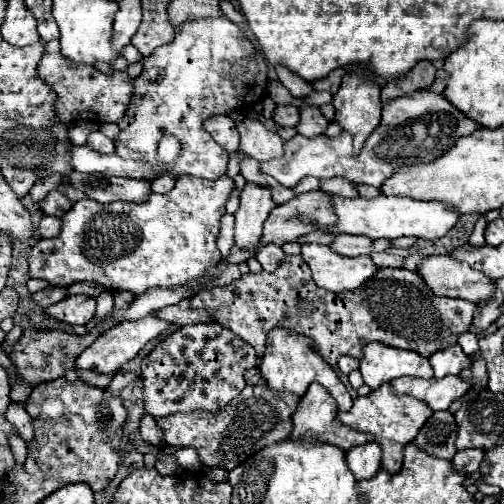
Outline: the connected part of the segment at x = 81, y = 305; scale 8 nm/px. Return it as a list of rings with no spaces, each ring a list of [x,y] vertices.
[[[84,294],[68,296],[66,300],[60,300],[58,304],[46,308],[46,314],[56,320],[68,322],[70,326],[86,326],[96,314],[96,298]]]

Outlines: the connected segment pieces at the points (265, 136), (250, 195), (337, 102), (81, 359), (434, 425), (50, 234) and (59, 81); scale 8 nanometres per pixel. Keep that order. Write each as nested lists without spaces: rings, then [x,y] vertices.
[[[244,118],[242,124],[236,124],[238,134],[240,134],[240,150],[250,156],[256,158],[258,162],[266,162],[266,160],[274,160],[278,156],[282,156],[282,138],[268,130],[260,120],[252,120],[252,118]]]
[[[246,182],[240,192],[240,206],[234,214],[234,234],[240,248],[256,248],[262,236],[262,224],[274,208],[272,194],[266,186]]]
[[[348,72],[332,100],[336,122],[354,136],[354,150],[360,152],[364,140],[380,124],[380,86],[362,74]]]
[[[154,314],[142,318],[142,320],[132,320],[132,322],[122,322],[108,332],[104,332],[94,344],[90,344],[78,358],[76,358],[76,370],[94,370],[94,372],[104,372],[104,374],[114,374],[120,370],[126,362],[130,362],[152,338],[156,338],[160,332],[164,332],[170,324],[164,320],[158,320]]]
[[[448,410],[434,412],[422,430],[418,432],[414,444],[428,452],[430,456],[452,460],[456,454],[456,436],[458,436],[458,424],[454,422],[454,416]]]
[[[44,216],[38,228],[38,236],[40,238],[54,238],[58,236],[62,230],[62,220],[60,218],[52,218],[52,216]]]
[[[50,40],[44,44],[44,54],[38,62],[38,76],[56,92],[56,118],[62,124],[72,124],[76,120],[94,120],[98,124],[102,122],[116,122],[122,118],[122,112],[126,112],[126,104],[130,104],[130,98],[134,94],[132,78],[126,72],[114,72],[112,76],[106,76],[98,72],[92,66],[82,64],[70,64],[62,54],[58,40]]]

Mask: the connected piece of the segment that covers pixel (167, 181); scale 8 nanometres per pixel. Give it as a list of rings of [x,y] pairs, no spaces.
[[[158,176],[154,182],[152,182],[152,190],[154,192],[168,192],[170,188],[174,188],[174,178],[172,176]]]

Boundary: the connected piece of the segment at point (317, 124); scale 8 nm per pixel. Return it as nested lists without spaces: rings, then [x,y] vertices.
[[[308,104],[300,106],[300,122],[298,122],[296,130],[302,136],[308,136],[308,138],[320,136],[320,134],[324,134],[326,126],[328,126],[328,120],[322,116],[318,106],[308,106]]]

